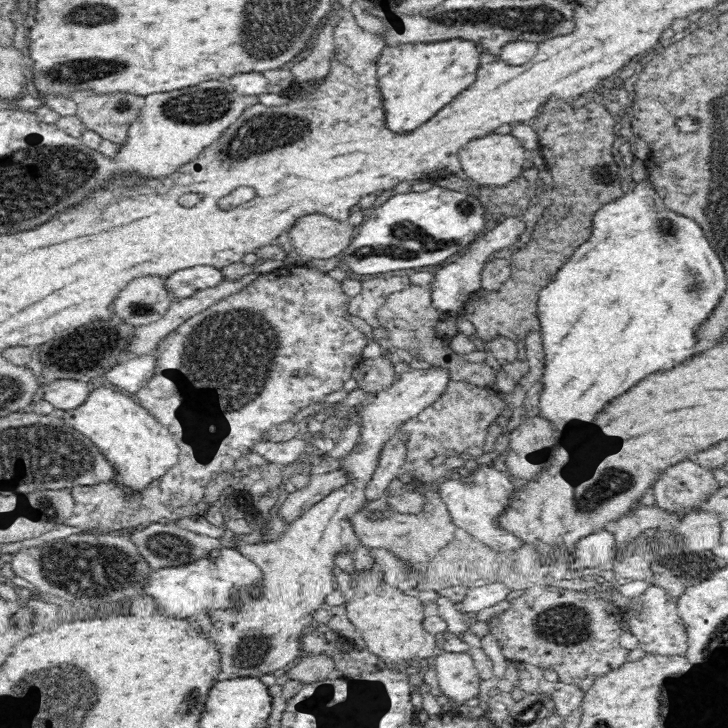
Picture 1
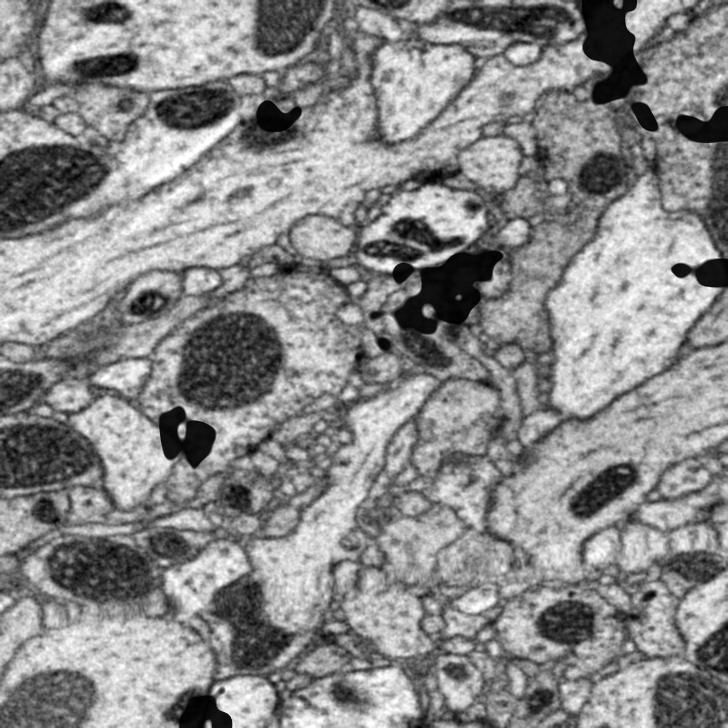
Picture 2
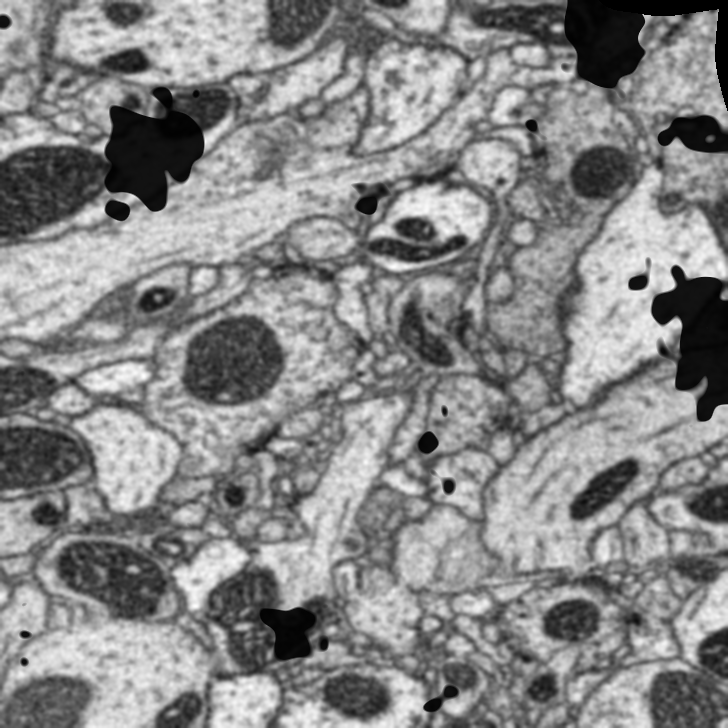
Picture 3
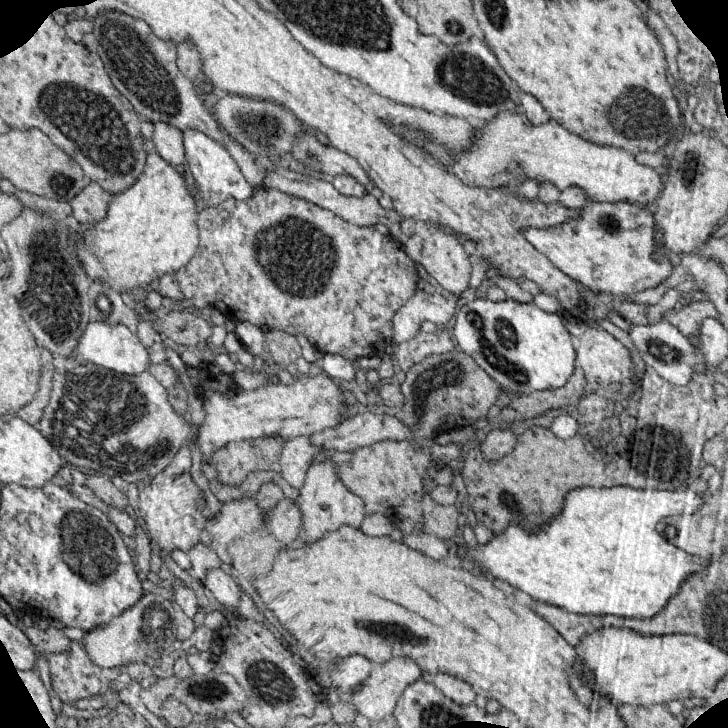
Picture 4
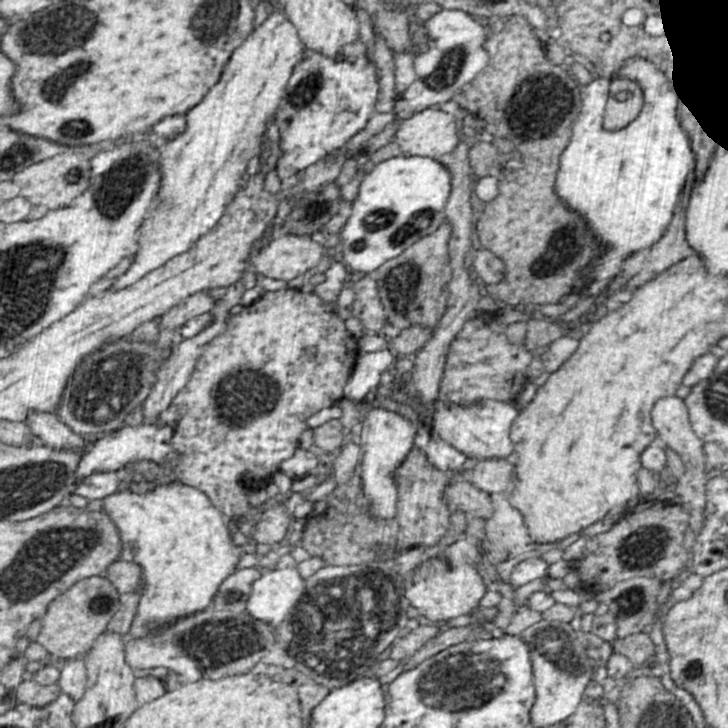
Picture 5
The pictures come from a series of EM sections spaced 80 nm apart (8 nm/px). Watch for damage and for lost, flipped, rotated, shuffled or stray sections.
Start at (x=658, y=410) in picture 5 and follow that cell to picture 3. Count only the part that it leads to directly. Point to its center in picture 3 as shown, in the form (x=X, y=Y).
(x=645, y=540)

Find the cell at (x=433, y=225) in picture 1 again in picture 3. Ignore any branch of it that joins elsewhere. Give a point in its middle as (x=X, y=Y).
(x=436, y=222)

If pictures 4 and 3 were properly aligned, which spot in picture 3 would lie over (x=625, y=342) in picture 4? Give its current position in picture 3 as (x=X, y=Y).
(x=490, y=134)

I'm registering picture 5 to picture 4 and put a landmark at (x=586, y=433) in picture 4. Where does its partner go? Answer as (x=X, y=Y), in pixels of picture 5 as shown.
(x=497, y=173)

